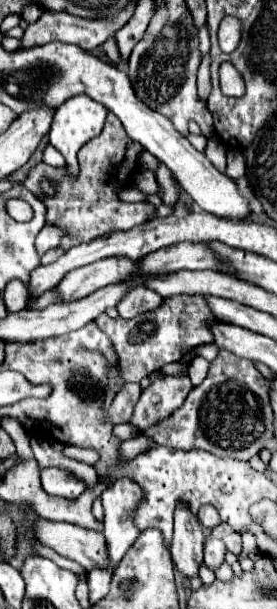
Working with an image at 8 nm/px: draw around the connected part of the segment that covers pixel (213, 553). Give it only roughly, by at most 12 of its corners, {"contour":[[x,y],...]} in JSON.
{"contour":[[222,539],[204,541],[204,563],[214,571],[226,555]]}

